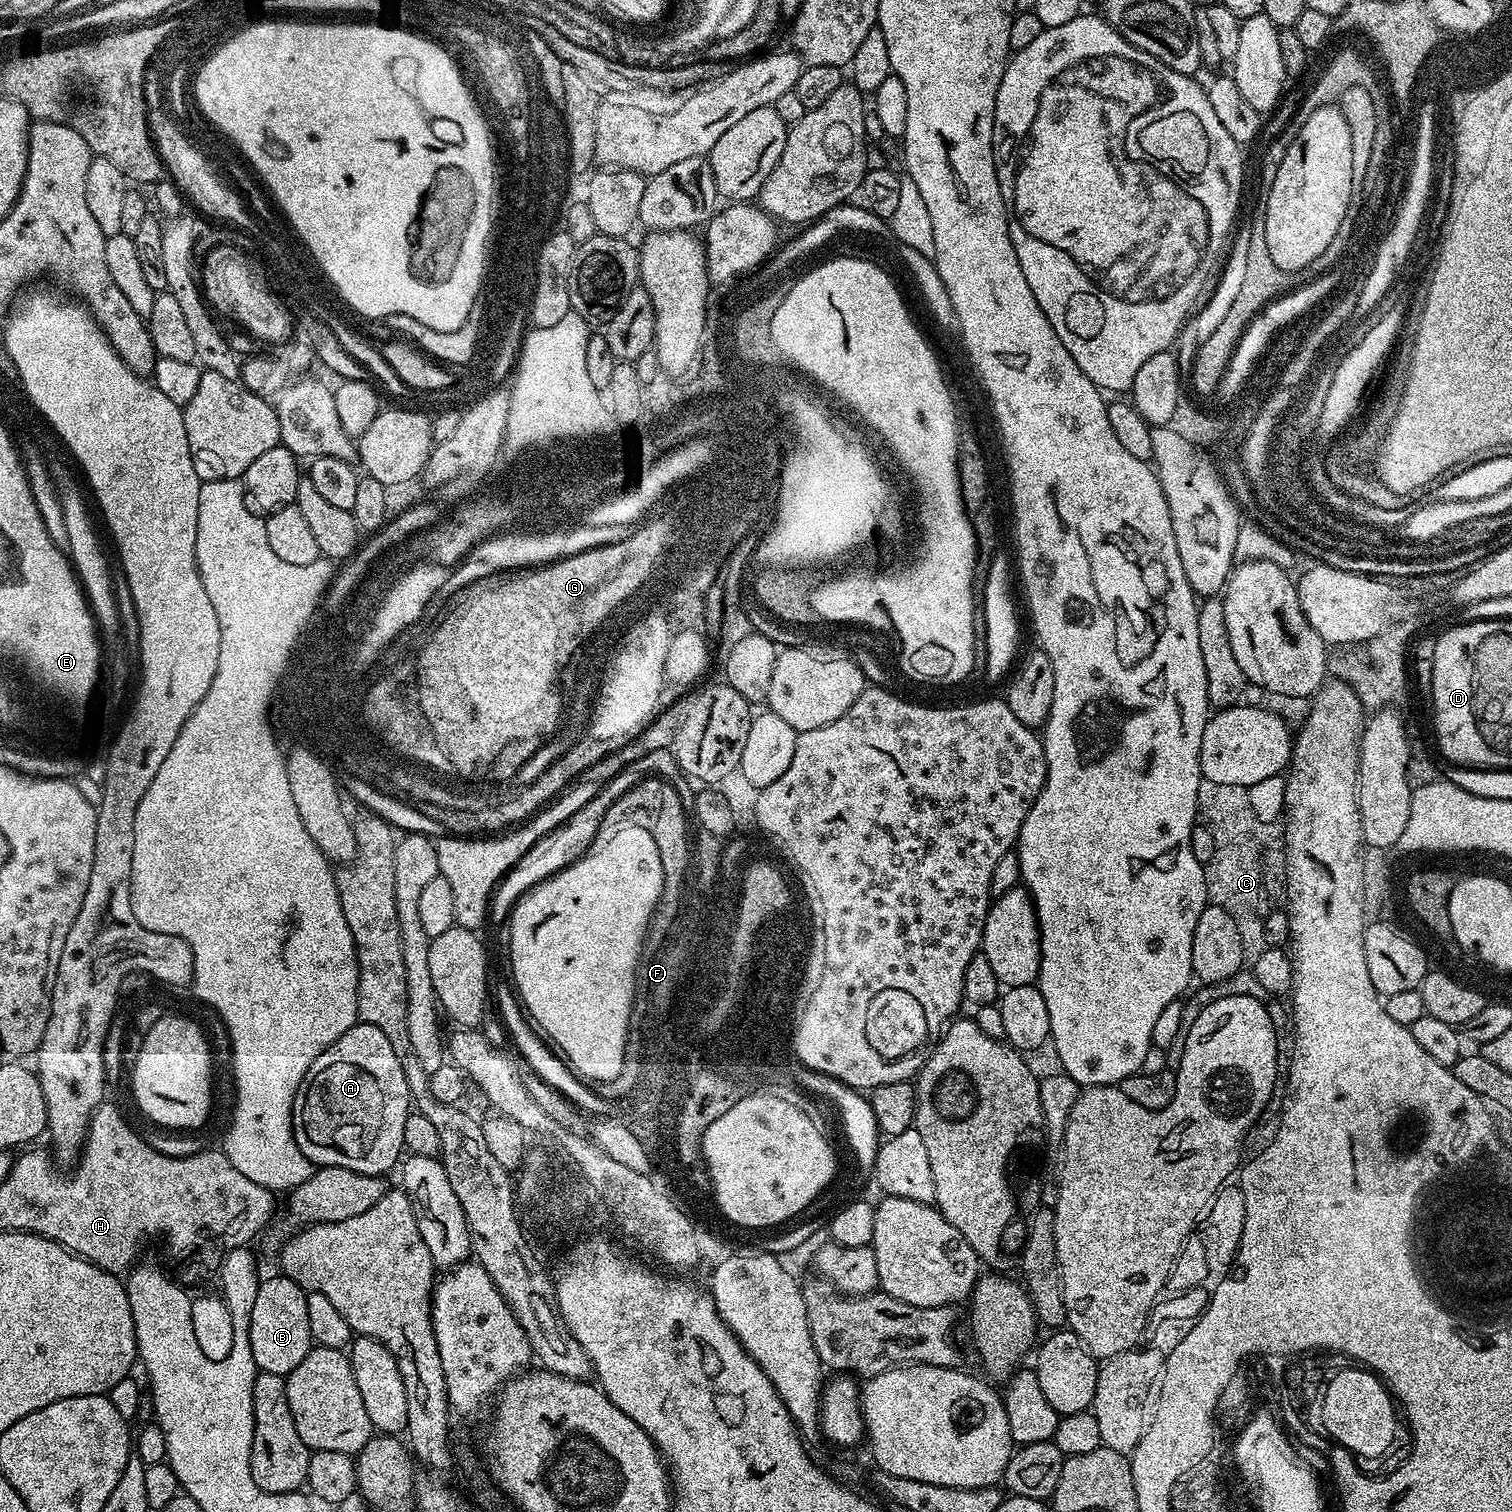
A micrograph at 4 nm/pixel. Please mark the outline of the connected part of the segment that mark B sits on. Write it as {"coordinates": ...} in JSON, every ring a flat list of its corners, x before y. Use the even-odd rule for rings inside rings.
{"coordinates":[[283,1274,269,1280,261,1279,256,1285,256,1297,250,1310,248,1337,257,1369,270,1374,288,1377,298,1362,306,1358,314,1345,310,1334,310,1317,306,1315,308,1293]]}

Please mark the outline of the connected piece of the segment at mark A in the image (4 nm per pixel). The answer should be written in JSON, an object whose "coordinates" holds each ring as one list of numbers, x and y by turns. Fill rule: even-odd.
{"coordinates":[[357,1022,310,1066,292,1103,292,1133,302,1154,306,1154,313,1165,326,1168,342,1166,351,1172,380,1178,385,1175,383,1172,401,1163,400,1152,405,1151,402,1130,406,1130,409,1111,406,1074,400,1056,394,1054,390,1038,386,1038,378,1026]]}

